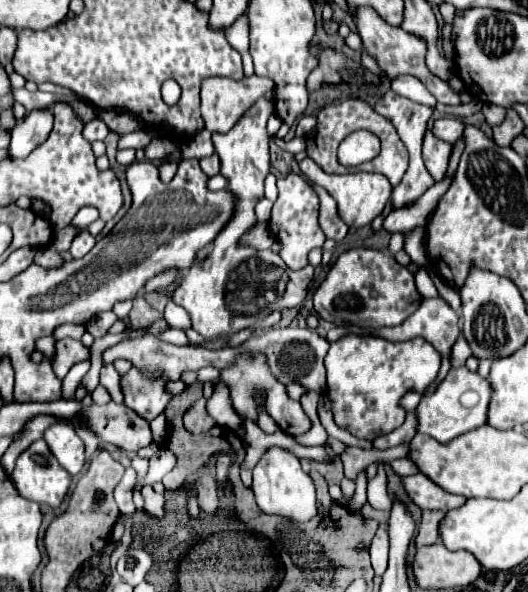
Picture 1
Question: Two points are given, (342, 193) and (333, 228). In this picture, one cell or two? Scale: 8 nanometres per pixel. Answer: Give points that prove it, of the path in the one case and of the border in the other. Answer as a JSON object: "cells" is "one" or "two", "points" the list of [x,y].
{"cells":"two","points":[[312,185],[321,186],[328,192],[335,200],[335,203],[337,203],[340,218],[349,227]]}

